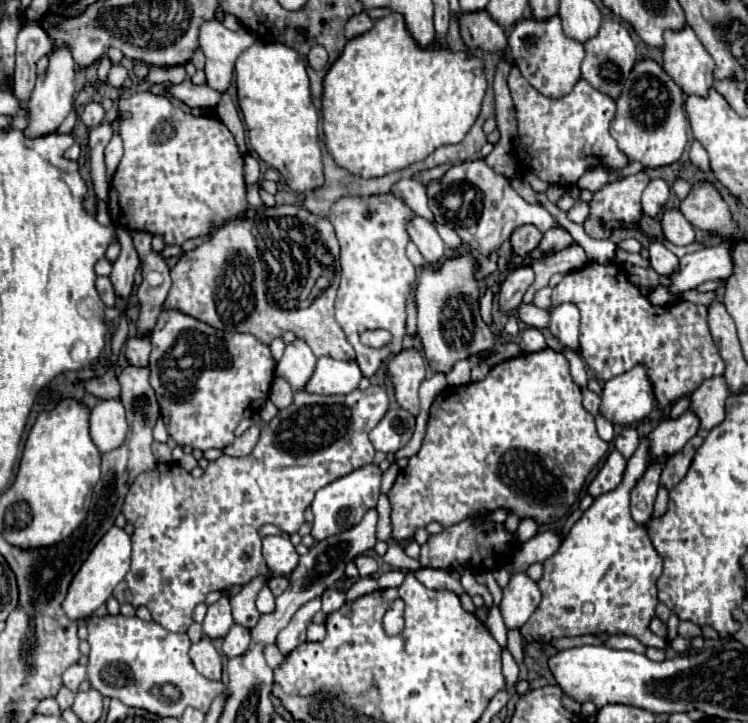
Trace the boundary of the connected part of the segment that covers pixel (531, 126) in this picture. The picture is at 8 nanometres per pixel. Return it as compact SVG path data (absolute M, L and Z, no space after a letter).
M514 65L508 75L508 89L516 109L520 137L516 157L522 167L536 173L542 181L560 187L574 187L584 175L584 169L624 169L630 163L610 137L610 121L614 119L616 103L612 97L592 89L588 81L580 79L568 95L550 99L538 93Z

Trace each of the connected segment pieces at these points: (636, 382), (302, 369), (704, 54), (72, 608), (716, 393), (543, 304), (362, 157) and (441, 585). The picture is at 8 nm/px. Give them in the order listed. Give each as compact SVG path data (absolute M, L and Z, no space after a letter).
M636 365L628 373L612 377L610 381L604 383L600 413L612 423L632 425L632 423L644 419L652 411L654 405L656 405L656 397L654 397L652 381L648 381L648 367L646 365Z
M294 339L286 345L282 359L278 361L276 375L286 379L294 391L304 389L310 375L314 373L316 357L304 339Z
M690 25L664 33L664 71L686 95L706 95L714 83L714 61Z
M112 525L112 529L108 529L108 533L98 541L98 545L92 549L90 557L84 561L84 565L80 567L80 571L76 573L76 577L70 583L66 601L62 603L62 607L70 619L88 617L100 605L106 603L106 599L112 595L114 587L124 579L124 575L130 569L130 553L132 553L130 535L124 529Z
M722 375L706 379L692 395L690 395L690 407L700 417L700 427L704 431L710 431L712 427L720 425L724 421L724 405L730 395L730 389Z
M544 287L544 289L540 289L536 295L534 295L534 305L536 307L540 307L540 309L550 309L552 307L552 303L550 303L550 287Z
M390 13L374 23L368 33L346 43L338 61L324 77L322 119L326 149L334 161L364 179L382 177L426 159L442 145L460 143L474 125L486 93L484 61L466 51L452 51L434 39L422 47L408 31L400 13Z
M416 569L412 571L420 583L424 583L428 589L448 589L456 595L462 595L464 589L458 579L454 579L450 573L440 569Z

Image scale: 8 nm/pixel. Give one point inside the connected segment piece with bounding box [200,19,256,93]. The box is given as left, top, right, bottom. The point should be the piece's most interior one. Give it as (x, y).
(221, 47)

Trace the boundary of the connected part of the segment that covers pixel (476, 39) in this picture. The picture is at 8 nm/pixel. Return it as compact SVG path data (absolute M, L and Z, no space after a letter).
M486 11L460 13L458 23L460 23L460 35L470 49L482 47L486 51L506 55L508 51L506 33Z

